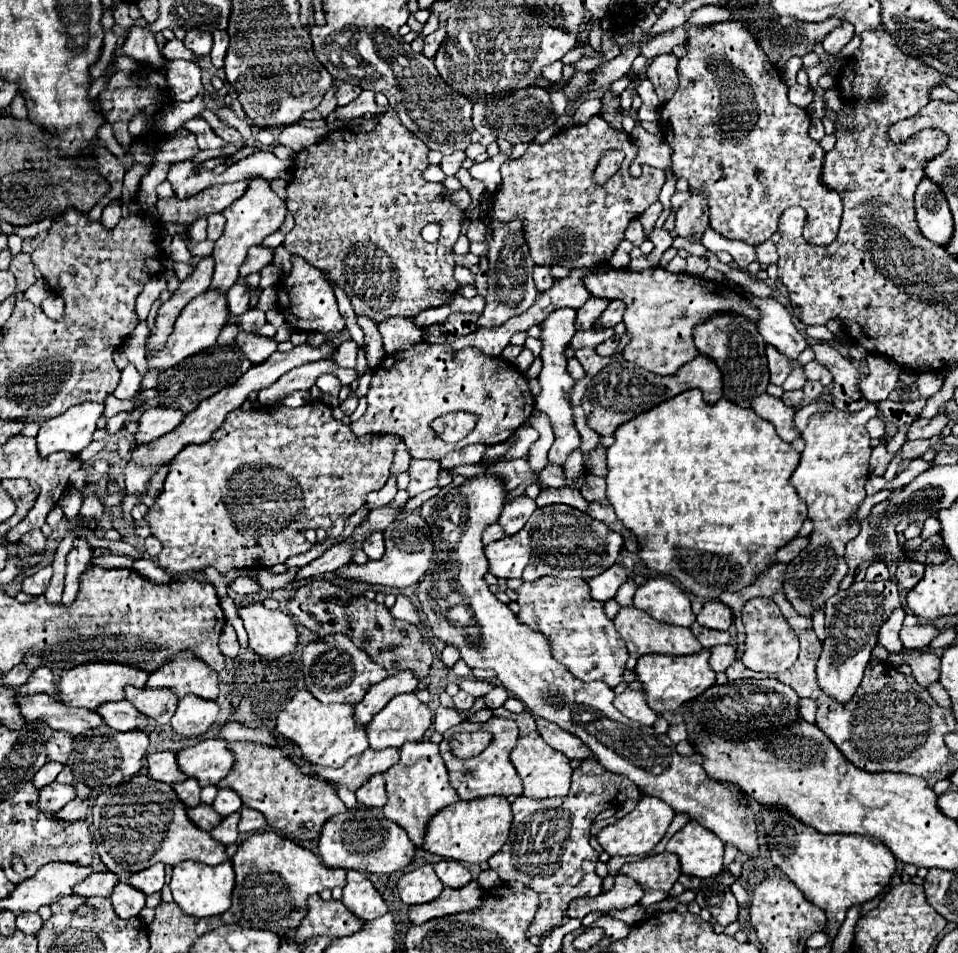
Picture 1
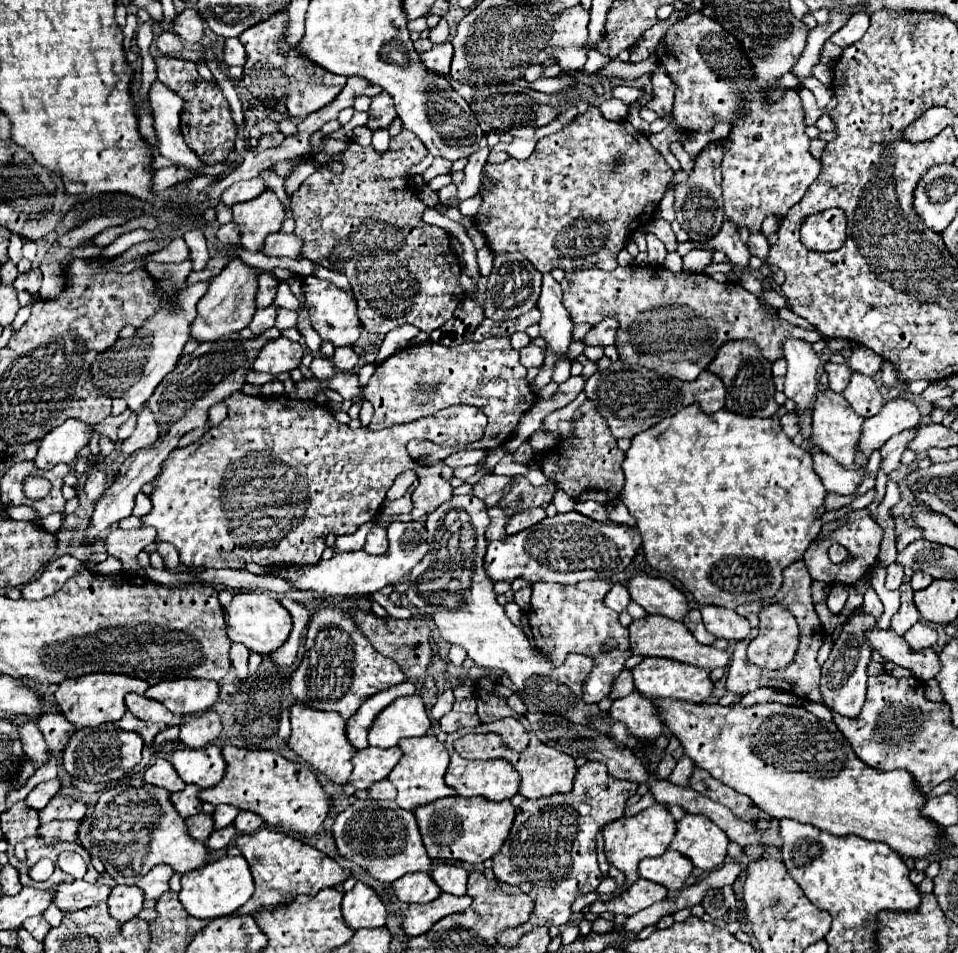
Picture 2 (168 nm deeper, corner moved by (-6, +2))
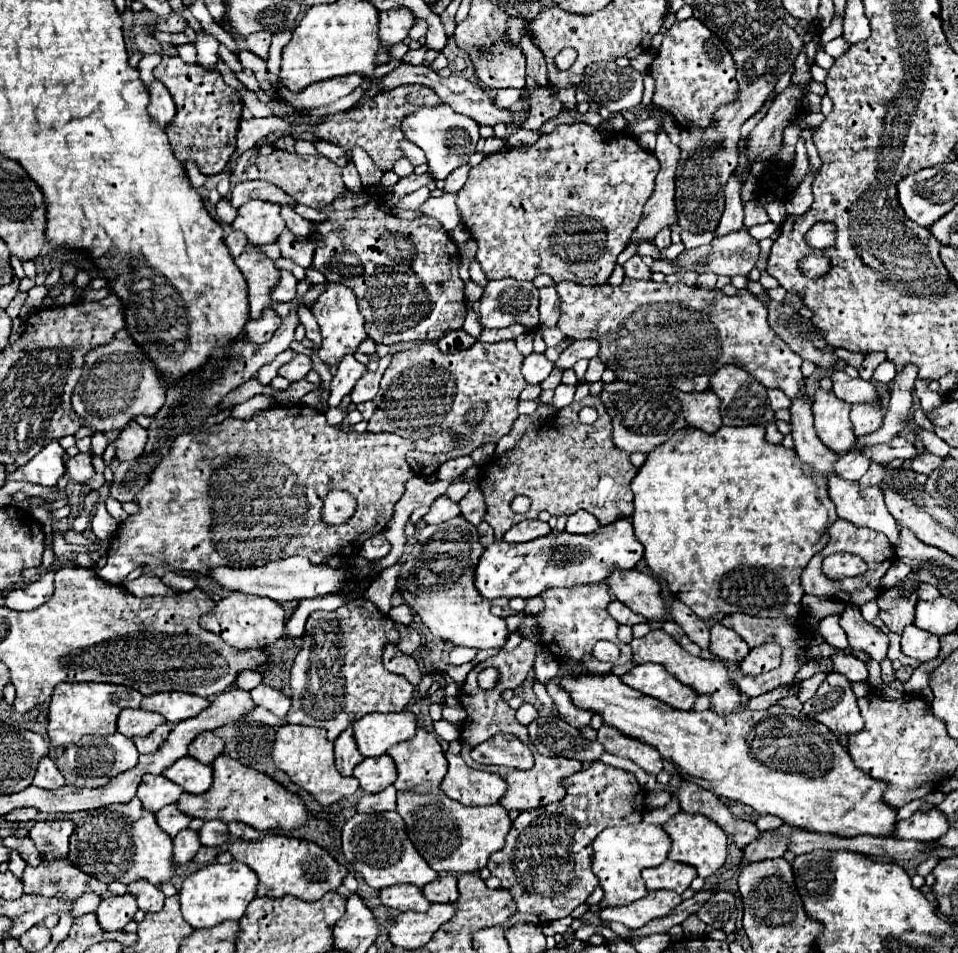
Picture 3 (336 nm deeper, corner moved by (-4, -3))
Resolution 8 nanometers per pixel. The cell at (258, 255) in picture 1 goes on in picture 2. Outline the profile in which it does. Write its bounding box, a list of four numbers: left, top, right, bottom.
[260,232,300,258]

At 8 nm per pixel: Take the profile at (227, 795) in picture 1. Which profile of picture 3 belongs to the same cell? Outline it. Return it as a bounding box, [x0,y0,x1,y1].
[198,821,228,847]

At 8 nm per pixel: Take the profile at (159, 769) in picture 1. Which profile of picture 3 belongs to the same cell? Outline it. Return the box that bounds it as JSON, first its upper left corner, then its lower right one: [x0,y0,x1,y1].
[138,775,182,811]

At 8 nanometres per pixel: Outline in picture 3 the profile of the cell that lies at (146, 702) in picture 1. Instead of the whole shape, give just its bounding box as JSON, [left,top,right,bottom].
[118,709,164,739]

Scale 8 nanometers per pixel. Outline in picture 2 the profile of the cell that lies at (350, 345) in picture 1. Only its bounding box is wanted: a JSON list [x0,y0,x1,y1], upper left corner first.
[332,346,358,370]

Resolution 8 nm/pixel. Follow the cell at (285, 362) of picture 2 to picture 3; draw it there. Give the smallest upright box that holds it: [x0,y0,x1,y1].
[278,355,312,381]

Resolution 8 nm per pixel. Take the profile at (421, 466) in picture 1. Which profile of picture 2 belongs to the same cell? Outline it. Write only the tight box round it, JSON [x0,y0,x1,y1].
[374,460,452,528]

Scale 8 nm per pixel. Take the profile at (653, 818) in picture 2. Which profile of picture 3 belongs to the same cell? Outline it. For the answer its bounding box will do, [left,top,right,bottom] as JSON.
[592,823,670,907]

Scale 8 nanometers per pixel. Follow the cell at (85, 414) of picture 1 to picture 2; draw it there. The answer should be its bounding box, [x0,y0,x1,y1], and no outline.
[34,418,94,470]

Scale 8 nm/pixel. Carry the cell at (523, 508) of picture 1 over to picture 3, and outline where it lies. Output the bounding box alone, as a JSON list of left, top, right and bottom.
[504,519,552,543]

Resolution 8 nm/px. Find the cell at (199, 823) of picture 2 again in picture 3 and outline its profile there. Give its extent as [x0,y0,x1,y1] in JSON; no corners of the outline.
[174,829,200,865]

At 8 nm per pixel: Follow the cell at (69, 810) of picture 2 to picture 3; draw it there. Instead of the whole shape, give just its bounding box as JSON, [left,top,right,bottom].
[30,821,74,861]

